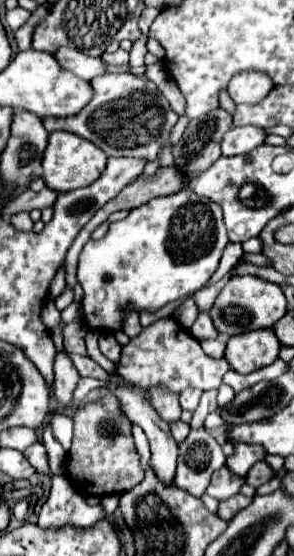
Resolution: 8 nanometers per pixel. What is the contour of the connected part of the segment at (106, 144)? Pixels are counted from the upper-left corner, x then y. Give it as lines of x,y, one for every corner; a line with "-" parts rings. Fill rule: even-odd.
108,73
92,79
94,99
74,117
66,119
42,119
44,127
52,131
72,131
94,145
98,145
108,157
144,157
154,161
160,147
166,143
178,115
172,111
166,97
146,75
132,73

